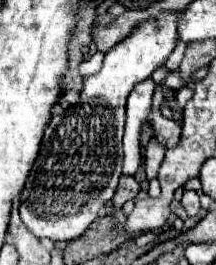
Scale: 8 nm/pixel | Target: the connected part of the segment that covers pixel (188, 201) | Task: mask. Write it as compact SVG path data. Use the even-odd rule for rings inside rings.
M184 191L182 205L184 205L186 213L188 213L190 217L194 217L194 215L200 211L200 201L198 201L198 195L196 195L196 191Z

